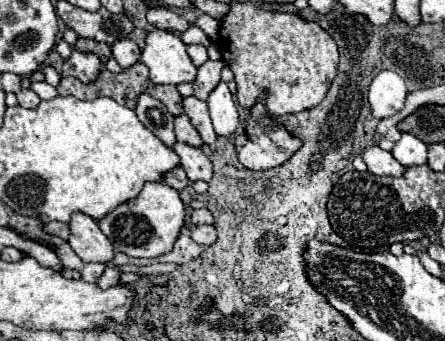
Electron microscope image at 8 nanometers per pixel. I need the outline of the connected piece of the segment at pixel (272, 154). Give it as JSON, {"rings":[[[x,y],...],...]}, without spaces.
{"rings":[[[264,91],[260,95],[260,99],[250,107],[250,117],[244,123],[246,125],[246,137],[248,137],[248,141],[238,151],[238,159],[250,171],[266,171],[266,169],[278,167],[280,163],[288,161],[300,149],[300,143],[302,143],[300,137],[292,135],[286,127],[280,127],[280,123],[276,123],[276,119],[272,115],[268,115],[266,97],[268,97],[268,93]]]}

